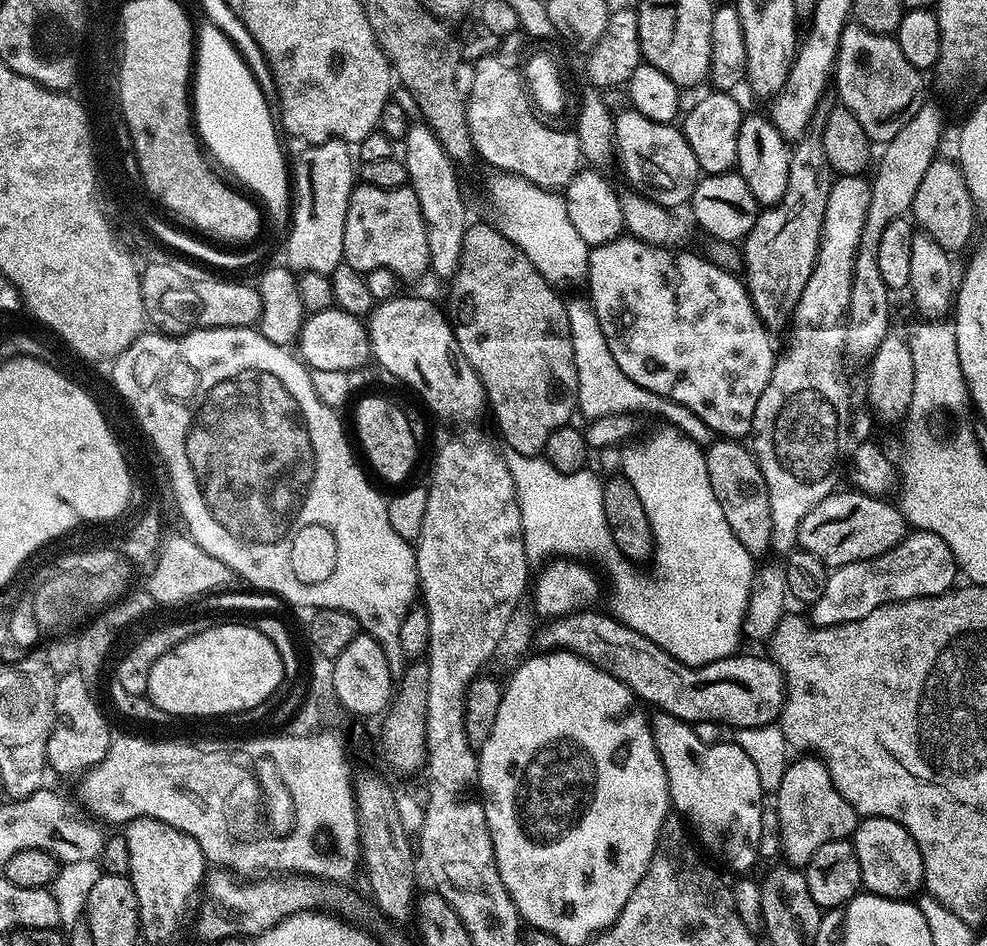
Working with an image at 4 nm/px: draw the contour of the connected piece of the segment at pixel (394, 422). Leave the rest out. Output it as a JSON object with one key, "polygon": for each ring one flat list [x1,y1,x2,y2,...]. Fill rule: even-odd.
{"polygon":[[364,396,356,404,356,436,360,439,359,451,364,451,363,459,368,459,367,467,377,472,384,480,392,484,403,485,412,467,416,464,416,448,418,442,414,438,414,430,410,430,408,412,400,409,392,400,384,396]]}

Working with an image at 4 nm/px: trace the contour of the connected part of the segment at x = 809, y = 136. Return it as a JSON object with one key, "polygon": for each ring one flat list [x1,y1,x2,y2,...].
{"polygon":[[825,94,818,98,814,114,804,135,790,148,790,178,786,194,777,204,765,207,756,217,756,224,742,241,744,247,744,272,748,296,755,306,760,320,769,333,783,333,791,321,792,312,806,290,806,282,816,264,816,251,820,249,820,238,826,214,826,202,832,189,834,173,822,146,822,123,825,115,838,106,835,95]]}

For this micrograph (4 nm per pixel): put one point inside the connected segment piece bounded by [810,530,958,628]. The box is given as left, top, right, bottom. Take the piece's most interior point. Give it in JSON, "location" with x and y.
{"location":[921,564]}

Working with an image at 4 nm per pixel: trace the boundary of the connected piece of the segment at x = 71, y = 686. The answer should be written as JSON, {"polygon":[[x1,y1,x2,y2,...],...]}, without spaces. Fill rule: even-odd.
{"polygon":[[76,678,64,680,54,695,56,721,48,743,48,768,61,772,64,776,79,777,93,768,102,758,106,758,108,748,114,739,114,732,108,729,108,720,104,717,104,708,94,706,86,689]]}

